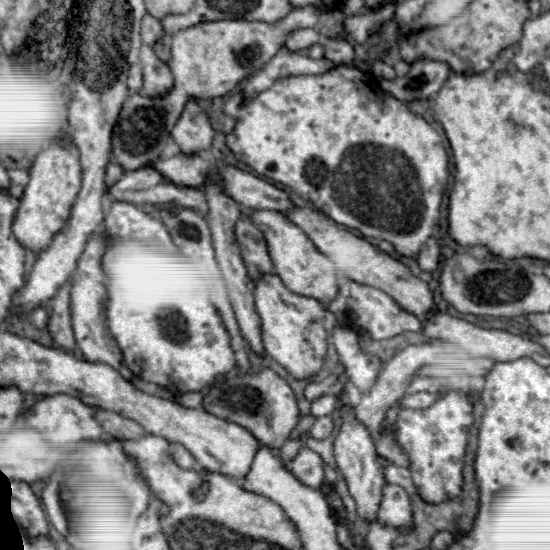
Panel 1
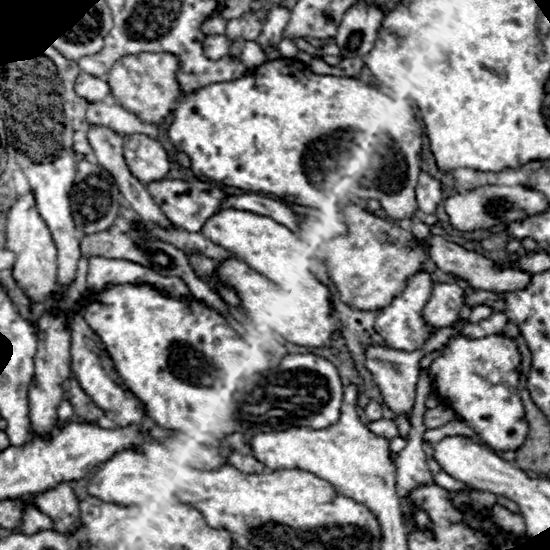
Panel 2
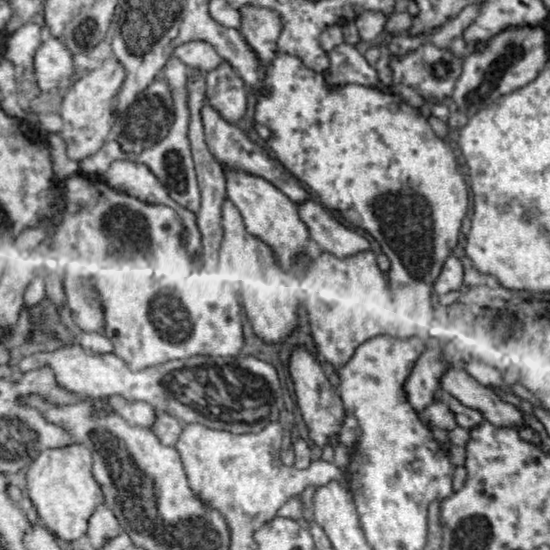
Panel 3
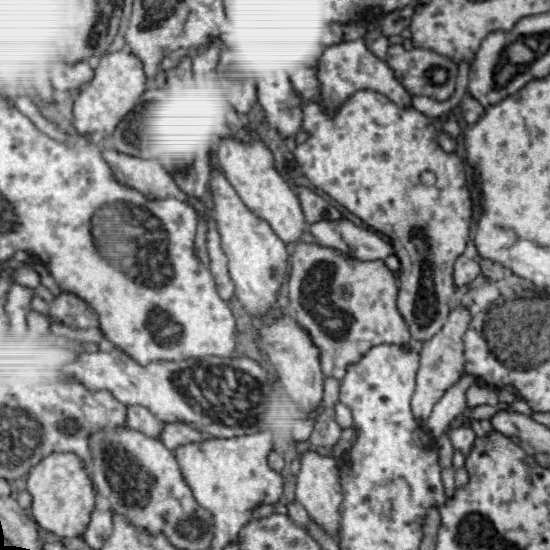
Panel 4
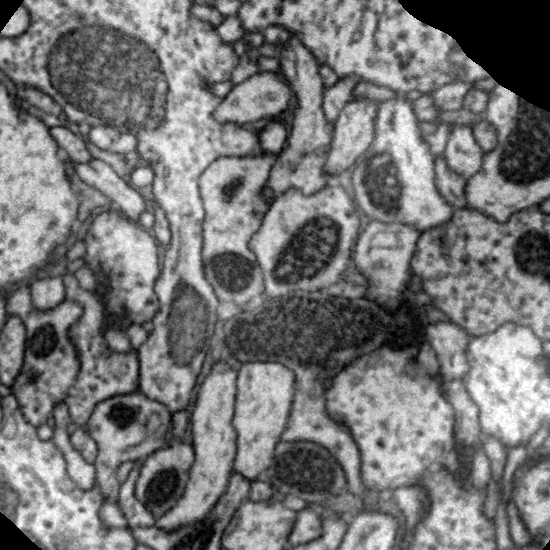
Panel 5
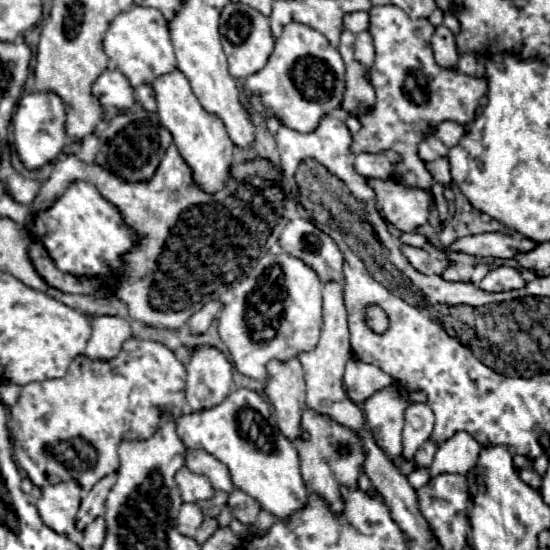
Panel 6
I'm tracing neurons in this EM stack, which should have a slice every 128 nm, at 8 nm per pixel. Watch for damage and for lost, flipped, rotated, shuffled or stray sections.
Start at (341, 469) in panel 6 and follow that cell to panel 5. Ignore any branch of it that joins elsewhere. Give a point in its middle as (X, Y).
(335, 96)

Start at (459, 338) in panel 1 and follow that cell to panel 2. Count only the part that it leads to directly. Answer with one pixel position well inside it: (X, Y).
(536, 263)

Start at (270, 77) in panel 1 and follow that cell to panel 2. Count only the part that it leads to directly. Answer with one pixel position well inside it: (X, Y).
(166, 14)

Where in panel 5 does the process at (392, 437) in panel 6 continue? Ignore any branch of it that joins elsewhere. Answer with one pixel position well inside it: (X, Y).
(266, 94)

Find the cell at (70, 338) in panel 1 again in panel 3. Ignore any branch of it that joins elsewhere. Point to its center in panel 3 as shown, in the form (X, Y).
(55, 291)

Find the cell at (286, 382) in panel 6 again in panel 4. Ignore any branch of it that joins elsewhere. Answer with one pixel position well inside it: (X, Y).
(319, 490)

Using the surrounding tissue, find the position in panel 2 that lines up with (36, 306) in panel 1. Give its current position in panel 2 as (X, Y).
(54, 386)

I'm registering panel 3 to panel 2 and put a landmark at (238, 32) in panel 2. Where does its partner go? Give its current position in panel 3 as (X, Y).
(365, 41)

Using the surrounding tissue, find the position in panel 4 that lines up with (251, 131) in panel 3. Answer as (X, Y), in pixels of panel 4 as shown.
(257, 132)

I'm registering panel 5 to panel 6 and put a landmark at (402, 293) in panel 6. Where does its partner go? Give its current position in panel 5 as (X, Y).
(184, 184)

